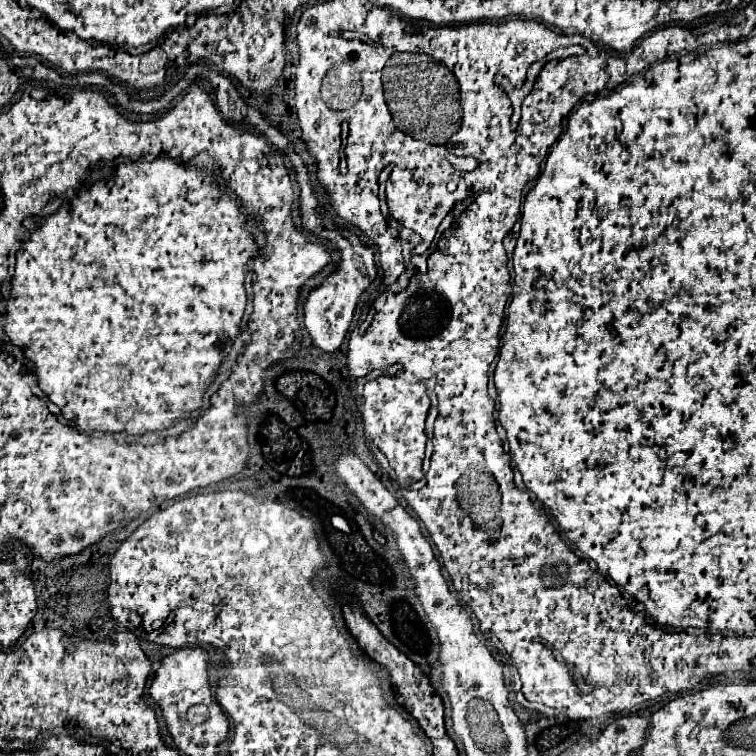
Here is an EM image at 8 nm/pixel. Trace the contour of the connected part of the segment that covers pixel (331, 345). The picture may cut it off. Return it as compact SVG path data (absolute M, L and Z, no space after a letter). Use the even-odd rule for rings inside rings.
M299 178L299 210L301 210L301 218L303 218L303 226L315 234L317 238L323 238L325 242L337 246L339 254L341 254L341 260L335 268L335 272L331 272L327 276L327 280L313 288L305 300L305 306L303 306L303 322L305 322L305 328L307 332L311 334L313 342L325 350L325 352L335 352L345 334L347 334L347 328L351 324L351 318L353 318L353 312L355 312L355 306L357 306L357 300L361 296L361 292L371 284L371 280L375 278L375 262L373 262L373 252L363 246L359 242L359 238L355 236L345 236L341 228L335 228L335 230L325 230L321 226L315 226L313 222L313 208L315 208L315 196L313 196L313 190L307 182L307 178Z

